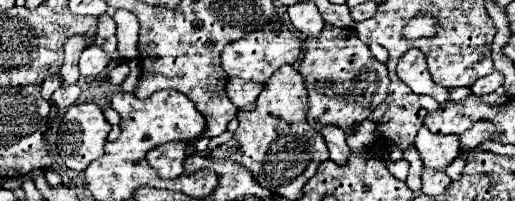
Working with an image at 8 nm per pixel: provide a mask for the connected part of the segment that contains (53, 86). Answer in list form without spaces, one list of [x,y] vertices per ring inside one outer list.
[[[60,73],[50,75],[50,77],[42,83],[42,95],[44,95],[44,99],[50,99],[50,95],[60,87],[60,83],[62,83],[62,75],[60,75]]]

